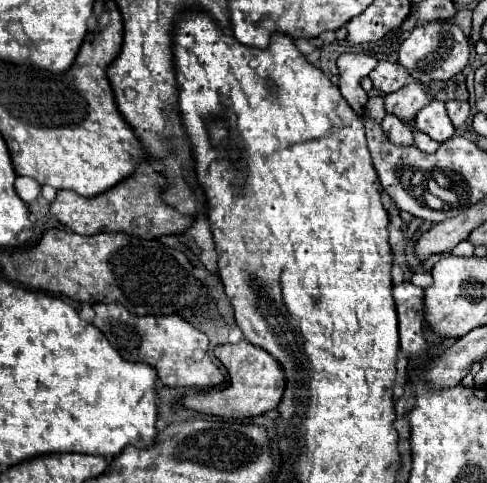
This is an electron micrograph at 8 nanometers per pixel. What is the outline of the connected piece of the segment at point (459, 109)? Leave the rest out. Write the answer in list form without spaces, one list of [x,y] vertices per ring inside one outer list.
[[[447,101],[447,113],[453,123],[453,127],[461,127],[467,121],[469,115],[469,103],[467,101]]]

